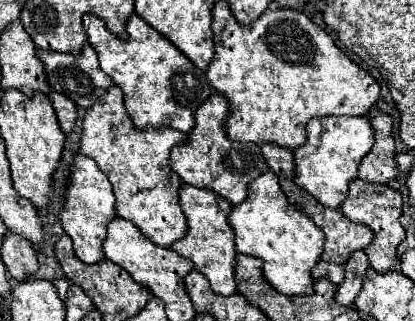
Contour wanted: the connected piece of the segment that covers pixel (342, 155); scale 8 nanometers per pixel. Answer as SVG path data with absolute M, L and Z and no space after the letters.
M319 117L307 121L307 141L293 151L295 185L307 189L321 205L339 207L347 197L347 185L357 177L357 167L373 147L373 133L367 117Z

